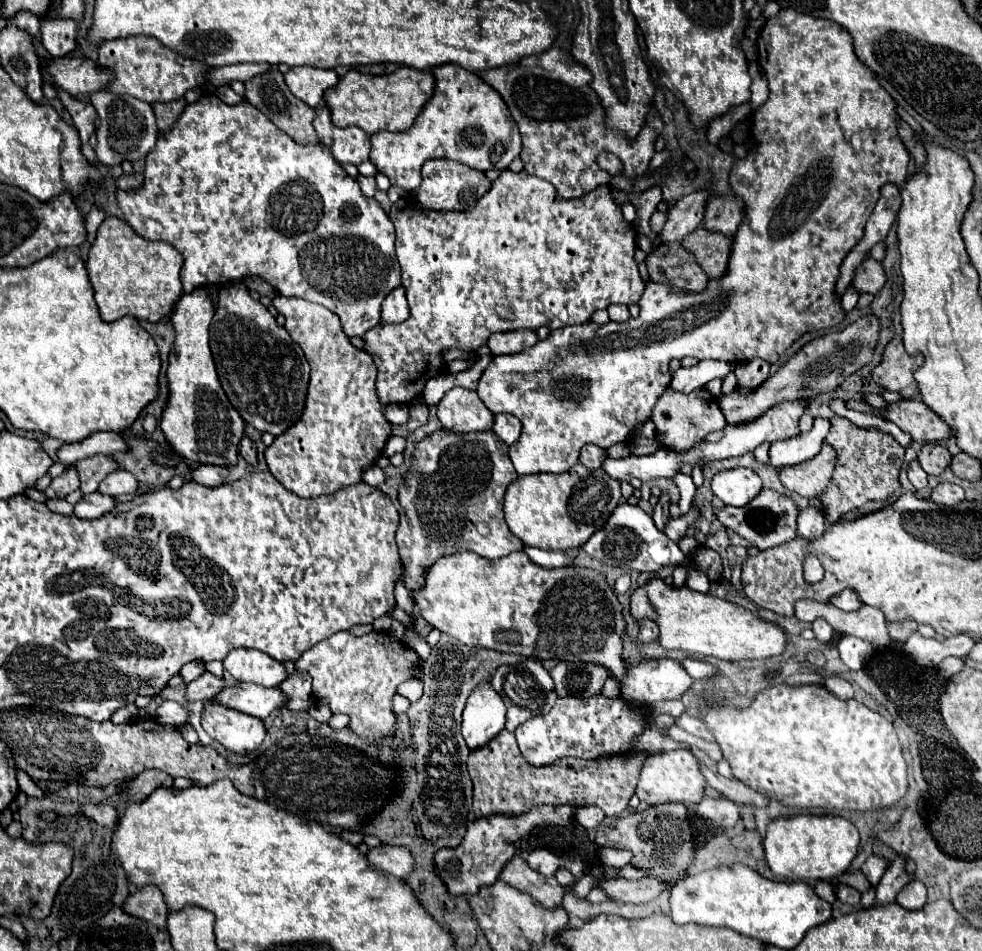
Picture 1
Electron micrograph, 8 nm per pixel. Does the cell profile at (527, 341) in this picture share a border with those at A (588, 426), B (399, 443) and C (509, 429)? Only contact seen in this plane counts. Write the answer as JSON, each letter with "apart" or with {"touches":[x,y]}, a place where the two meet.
{"A":{"touches":[516,352]},"B":"apart","C":"apart"}

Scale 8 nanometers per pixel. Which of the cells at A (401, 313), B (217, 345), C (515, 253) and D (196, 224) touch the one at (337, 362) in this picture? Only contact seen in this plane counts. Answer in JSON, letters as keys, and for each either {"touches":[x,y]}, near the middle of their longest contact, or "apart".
{"A":"apart","B":{"touches":[308,378]},"C":{"touches":[376,376]},"D":{"touches":[323,306]}}

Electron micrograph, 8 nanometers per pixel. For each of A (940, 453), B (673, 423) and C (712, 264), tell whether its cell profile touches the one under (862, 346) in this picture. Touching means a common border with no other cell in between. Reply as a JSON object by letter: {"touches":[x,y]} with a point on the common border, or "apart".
{"A":"apart","B":{"touches":[721,411]},"C":"apart"}

